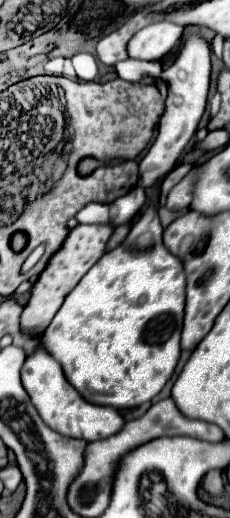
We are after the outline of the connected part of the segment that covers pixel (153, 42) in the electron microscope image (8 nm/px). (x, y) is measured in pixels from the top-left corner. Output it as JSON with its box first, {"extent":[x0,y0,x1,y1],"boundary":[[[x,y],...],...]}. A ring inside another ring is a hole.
{"extent":[127,22,183,60],"boundary":[[[173,22],[149,24],[133,34],[127,44],[127,54],[129,58],[139,60],[161,60],[171,48],[179,44],[181,34],[183,26],[177,26]]]}

